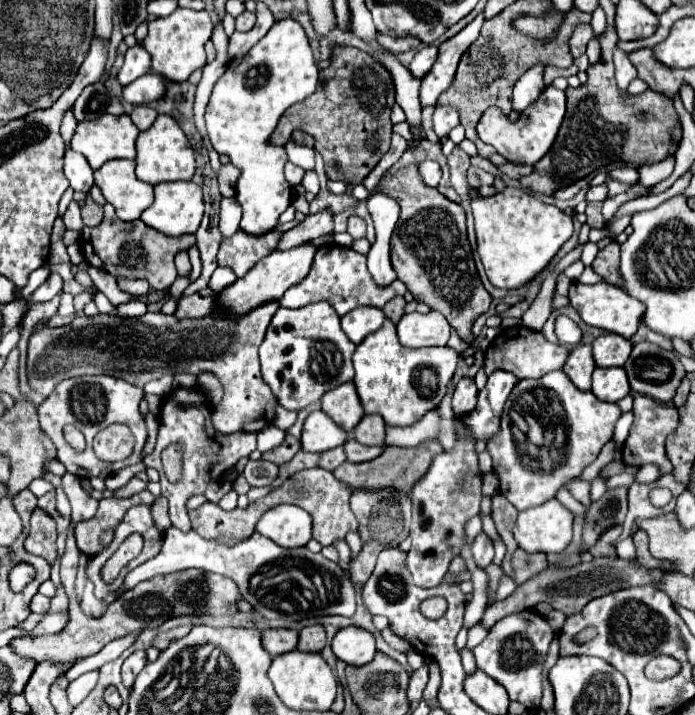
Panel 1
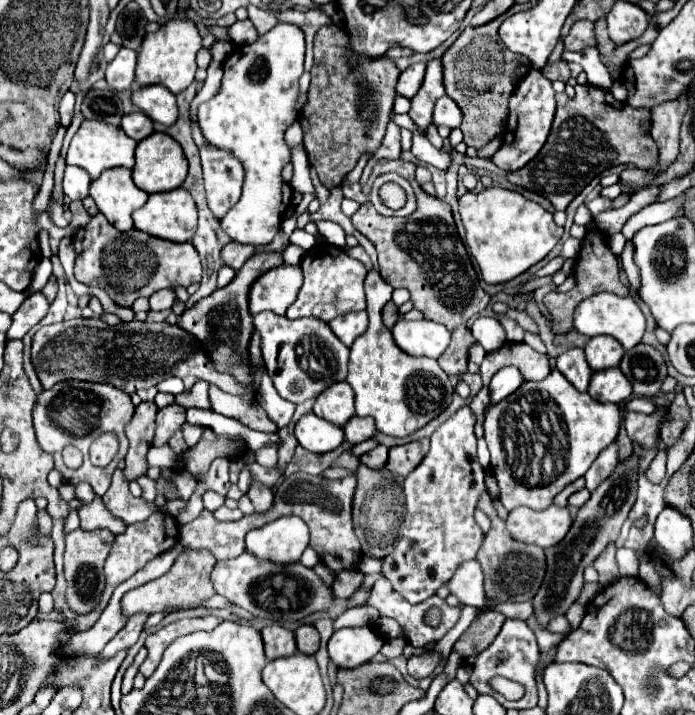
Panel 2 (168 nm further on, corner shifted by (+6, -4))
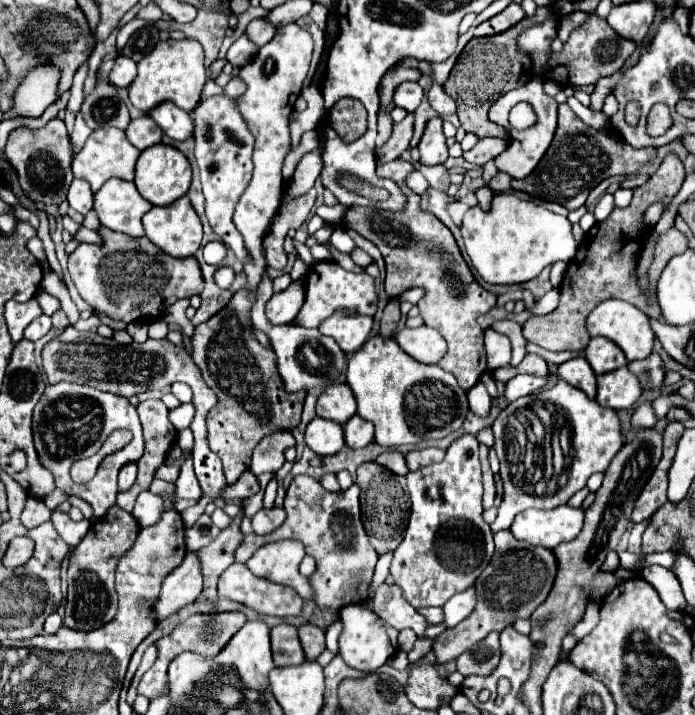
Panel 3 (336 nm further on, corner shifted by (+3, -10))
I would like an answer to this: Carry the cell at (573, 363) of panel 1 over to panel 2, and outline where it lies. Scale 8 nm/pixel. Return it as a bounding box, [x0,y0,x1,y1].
[556,348,592,392]

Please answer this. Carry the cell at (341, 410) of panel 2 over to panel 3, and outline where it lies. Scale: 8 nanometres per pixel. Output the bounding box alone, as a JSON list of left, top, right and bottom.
[317,384,357,424]

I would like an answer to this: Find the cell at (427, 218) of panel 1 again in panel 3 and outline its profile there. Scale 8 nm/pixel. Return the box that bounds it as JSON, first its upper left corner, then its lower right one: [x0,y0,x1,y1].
[341,160,497,390]

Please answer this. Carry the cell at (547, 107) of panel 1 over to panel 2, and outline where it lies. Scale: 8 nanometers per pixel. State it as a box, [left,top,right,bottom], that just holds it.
[492,70,556,170]

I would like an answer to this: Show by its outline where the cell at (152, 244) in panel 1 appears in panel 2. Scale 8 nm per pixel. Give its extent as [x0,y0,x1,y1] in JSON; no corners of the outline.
[72,214,202,306]

